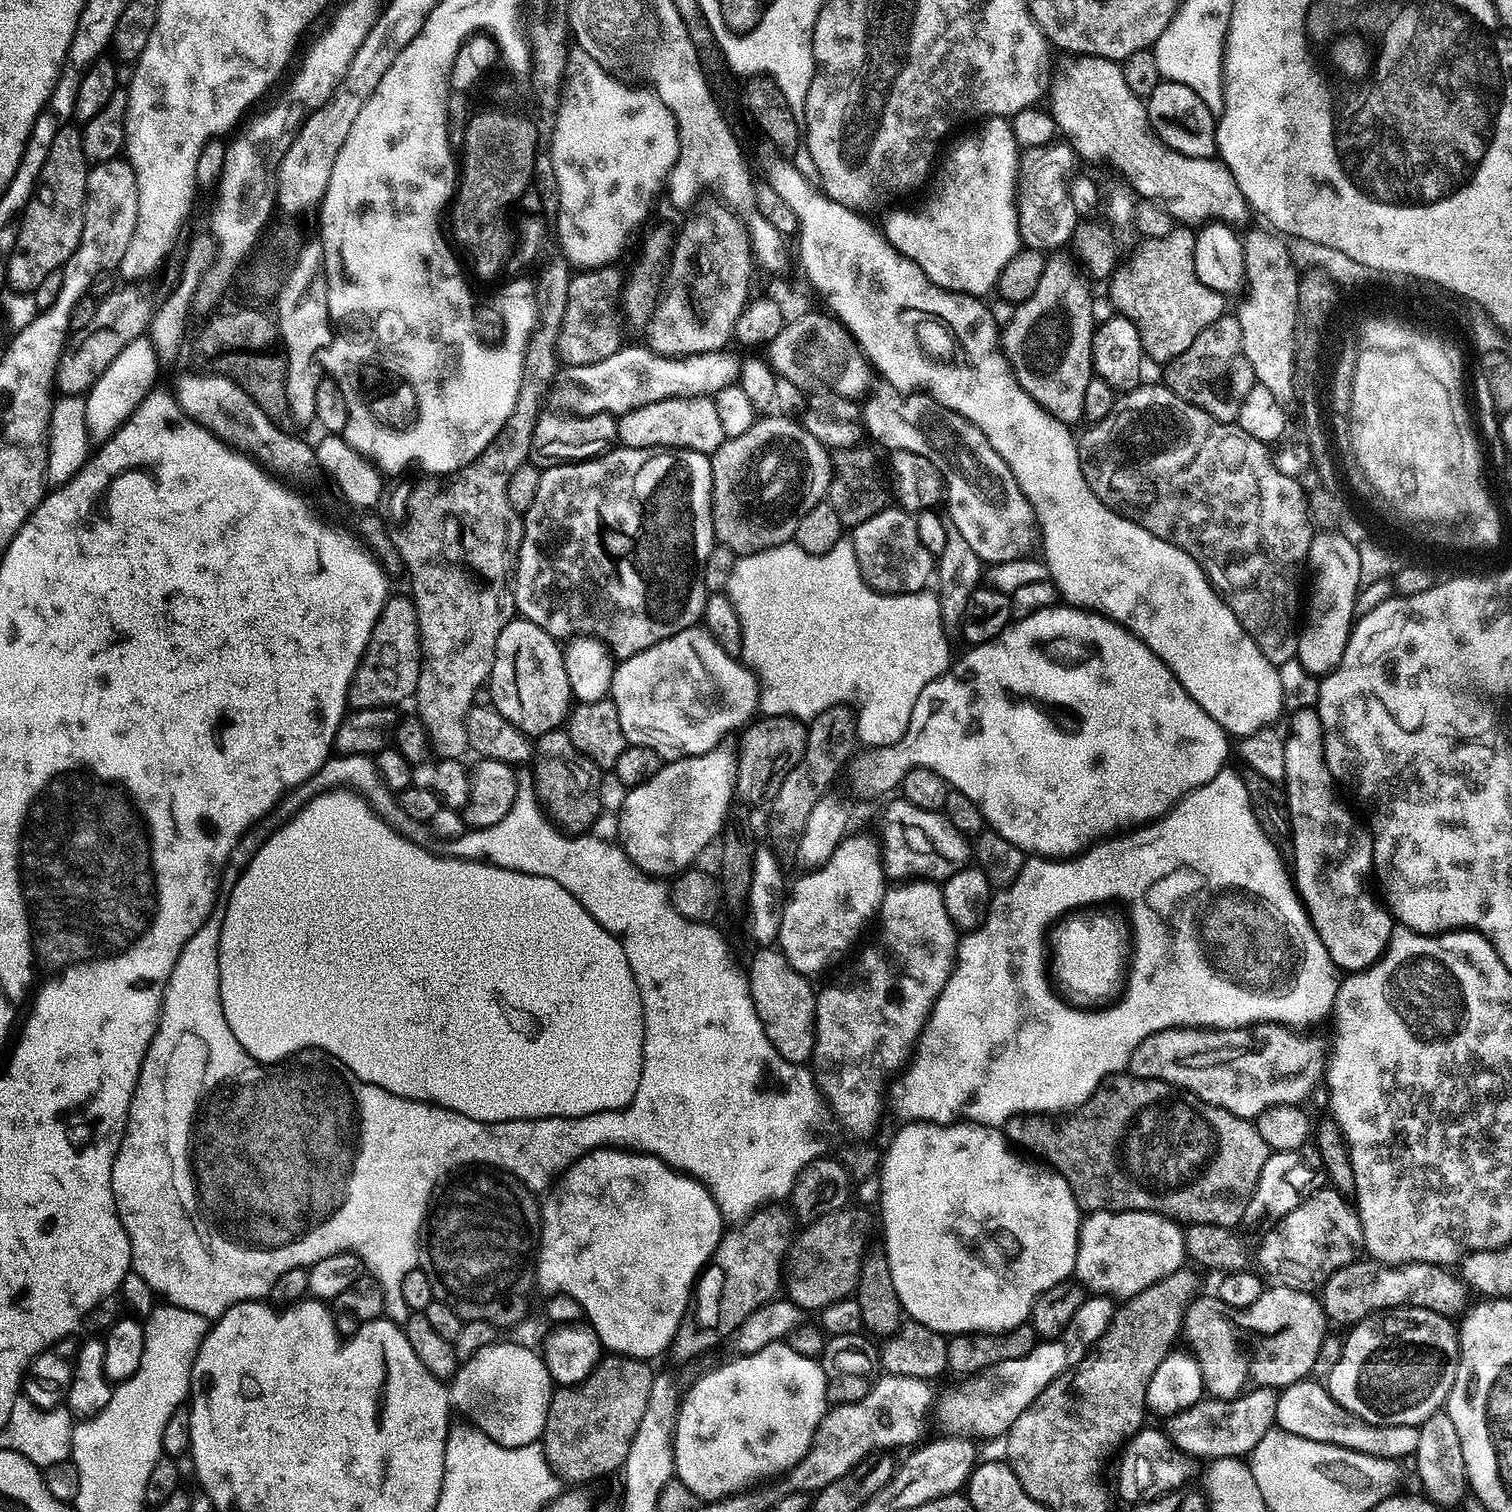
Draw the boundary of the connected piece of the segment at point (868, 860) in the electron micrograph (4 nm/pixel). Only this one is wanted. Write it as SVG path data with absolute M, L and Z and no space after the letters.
M848 834L837 846L830 858L819 868L805 871L796 880L796 885L787 893L784 906L780 910L780 939L778 948L794 971L807 978L814 977L835 956L840 956L860 936L864 923L875 917L886 891L886 877L881 866L881 851L877 843L864 836Z

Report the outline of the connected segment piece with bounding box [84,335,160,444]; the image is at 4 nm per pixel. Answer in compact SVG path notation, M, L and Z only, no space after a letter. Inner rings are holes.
M147 335L139 336L103 371L85 395L85 426L89 439L96 444L104 443L132 416L153 386L157 385L158 365L155 350Z

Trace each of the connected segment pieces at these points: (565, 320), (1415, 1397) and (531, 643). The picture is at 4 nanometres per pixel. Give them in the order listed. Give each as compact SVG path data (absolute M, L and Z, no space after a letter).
M616 266L590 268L580 270L571 277L566 295L565 314L562 316L561 329L556 338L555 354L557 361L564 366L590 366L594 362L602 362L602 358L610 358L622 346L620 332L616 329L618 320L618 295L622 290L622 272Z
M1410 1307L1383 1308L1381 1312L1372 1312L1356 1321L1347 1329L1352 1340L1343 1337L1340 1357L1328 1368L1326 1387L1334 1402L1368 1423L1389 1425L1393 1423L1392 1416L1418 1407L1431 1394L1440 1376L1440 1344L1436 1341L1435 1322L1433 1313Z
M516 616L499 631L495 640L495 660L488 679L491 705L521 735L535 738L559 729L572 708L572 689L566 671L548 668L563 660L563 649L554 636L534 622Z

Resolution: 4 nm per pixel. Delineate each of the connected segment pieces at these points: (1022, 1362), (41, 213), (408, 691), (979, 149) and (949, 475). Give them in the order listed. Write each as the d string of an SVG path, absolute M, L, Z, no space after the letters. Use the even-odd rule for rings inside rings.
M1042 1340L1027 1353L1016 1359L1006 1359L992 1364L981 1372L965 1377L960 1384L950 1387L938 1400L935 1401L936 1418L943 1435L965 1438L996 1438L1004 1432L1011 1431L1018 1414L1047 1386L1050 1381L1061 1372L1067 1371L1070 1364L1067 1348L1058 1340Z
M65 126L58 130L50 145L46 166L36 183L36 191L19 217L20 232L8 255L7 287L13 292L31 294L44 279L64 267L82 238L86 178L90 167L83 156L79 127Z
M391 595L371 630L370 642L348 688L348 705L354 710L376 710L413 697L420 670L420 642L414 604L407 596Z
M990 116L983 121L984 124L977 132L972 132L969 136L964 136L948 153L944 156L944 161L939 161L938 171L935 173L934 179L931 181L932 193L924 200L924 205L921 208L916 208L913 212L894 212L888 221L882 227L883 235L886 237L889 244L905 256L907 260L913 260L917 266L926 274L926 278L931 284L937 284L940 288L944 288L948 292L961 292L964 296L974 296L977 298L987 297L987 292L993 291L997 277L1000 276L1002 266L1006 262L1010 262L1010 258L1014 258L1016 252L1021 251L1022 241L1020 239L1020 227L1016 222L1016 182L1018 179L1018 147L1015 136L1012 133L1012 125L1005 117Z
M952 411L944 412L940 422L942 422L942 426L938 430L940 440L938 441L938 453L935 454L935 457L944 467L943 480L951 489L946 496L946 505L948 504L949 510L946 512L947 519L956 525L983 563L994 565L1003 561L1021 559L1026 553L1029 553L1026 551L1032 544L1032 536L1034 540L1035 516L1032 507L1026 502L1021 488L1014 481L1010 468L1006 466L1006 462L1002 461L997 451L990 446L986 436L961 415L954 414Z

